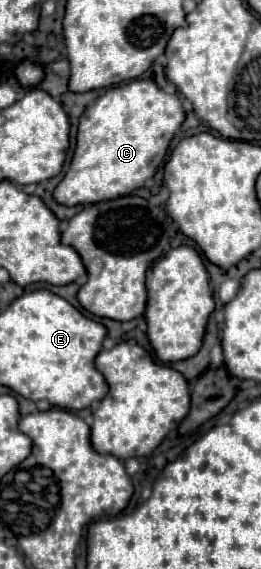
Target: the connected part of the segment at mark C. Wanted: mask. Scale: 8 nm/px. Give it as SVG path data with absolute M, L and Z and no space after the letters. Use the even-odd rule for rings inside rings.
M150 78L134 79L107 89L80 118L78 146L66 176L54 190L56 202L78 206L128 196L158 172L184 118L186 112L180 98L166 94Z

